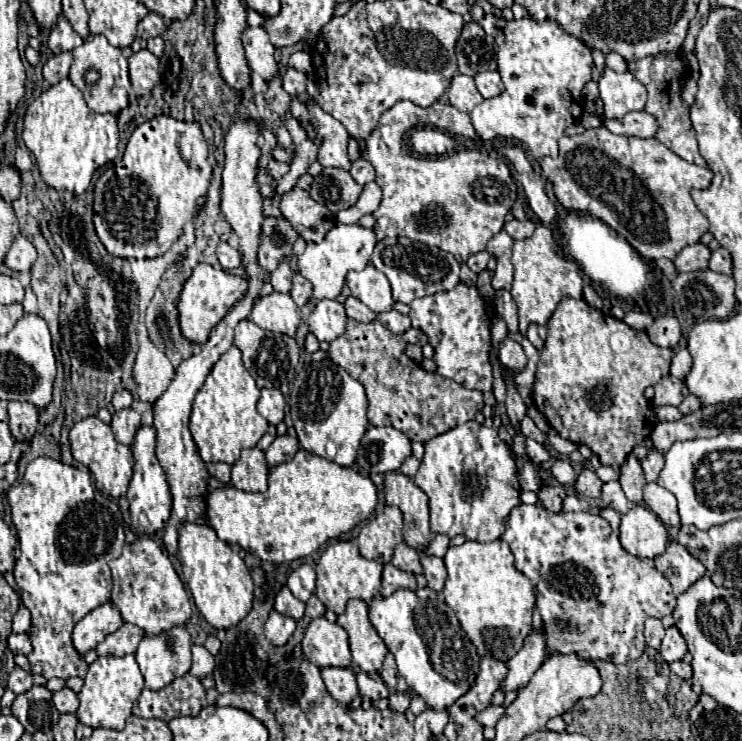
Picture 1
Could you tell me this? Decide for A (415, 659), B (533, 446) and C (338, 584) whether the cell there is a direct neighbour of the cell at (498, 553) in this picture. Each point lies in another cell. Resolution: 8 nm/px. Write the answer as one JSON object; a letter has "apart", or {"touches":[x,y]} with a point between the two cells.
{"A":{"touches":[461,627]},"B":"apart","C":"apart"}

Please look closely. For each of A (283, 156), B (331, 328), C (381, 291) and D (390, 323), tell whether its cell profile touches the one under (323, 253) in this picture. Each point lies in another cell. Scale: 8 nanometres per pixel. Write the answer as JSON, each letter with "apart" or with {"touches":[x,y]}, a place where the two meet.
{"A":"apart","B":{"touches":[325,298]},"C":{"touches":[355,270]},"D":"apart"}

